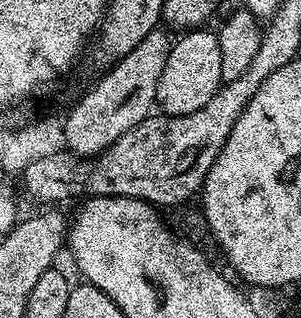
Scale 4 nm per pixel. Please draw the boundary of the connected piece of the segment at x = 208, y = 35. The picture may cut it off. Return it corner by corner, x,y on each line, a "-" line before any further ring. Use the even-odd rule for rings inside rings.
187,30
183,36
174,41
169,50
169,62
165,62
165,70
161,74
161,82
157,82
157,98
155,103
160,113
169,116
193,114
193,110
201,110
209,98
223,84
221,78
221,46
218,35
208,30

